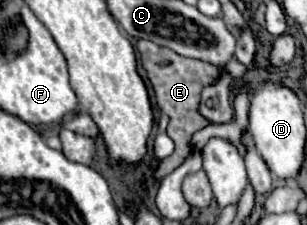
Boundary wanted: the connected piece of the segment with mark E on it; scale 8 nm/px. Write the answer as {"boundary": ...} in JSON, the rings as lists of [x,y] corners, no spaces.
{"boundary":[[[138,41],[138,51],[142,57],[142,65],[152,81],[152,87],[156,91],[156,99],[158,99],[158,109],[166,115],[170,115],[170,125],[168,125],[168,135],[174,139],[176,143],[176,151],[174,155],[166,157],[164,161],[160,161],[158,169],[156,169],[156,177],[164,177],[168,173],[172,173],[188,155],[190,155],[190,137],[194,131],[202,129],[204,125],[208,125],[210,121],[204,119],[198,113],[198,105],[200,105],[200,91],[206,85],[212,85],[220,75],[222,69],[214,67],[210,63],[198,61],[198,59],[188,59],[188,57],[180,57],[178,53],[172,53],[172,49],[168,47],[160,47],[152,41]]]}

